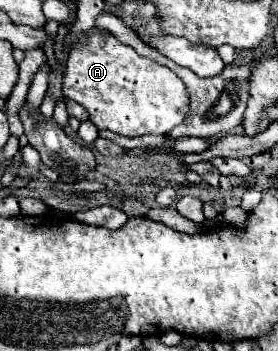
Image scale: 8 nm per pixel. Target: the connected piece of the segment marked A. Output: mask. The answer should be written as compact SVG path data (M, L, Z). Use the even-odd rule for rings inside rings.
M92 28L86 34L88 42L84 42L84 46L72 46L68 54L62 92L64 98L88 110L90 122L96 124L98 130L112 130L122 136L164 136L184 122L190 108L188 92L170 68L140 56L108 30Z

